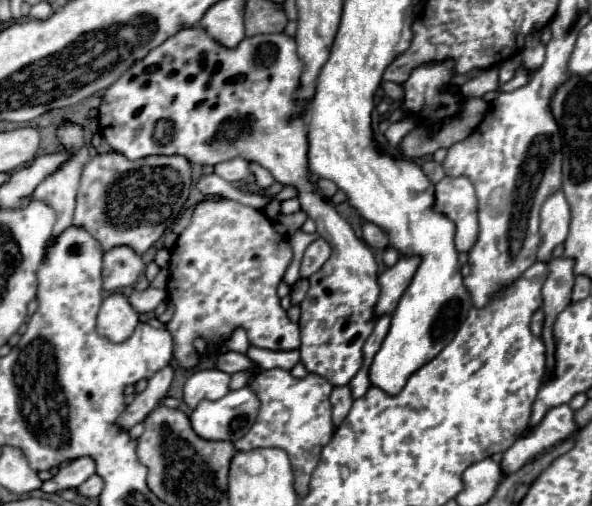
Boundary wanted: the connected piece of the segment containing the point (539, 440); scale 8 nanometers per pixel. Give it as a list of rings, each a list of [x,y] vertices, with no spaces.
[[[558,405],[550,409],[544,419],[538,423],[538,427],[530,429],[524,437],[520,437],[514,447],[510,447],[500,461],[502,475],[512,475],[520,467],[524,467],[530,459],[534,459],[544,449],[556,445],[558,441],[568,439],[576,433],[574,423],[574,411],[568,405]]]

